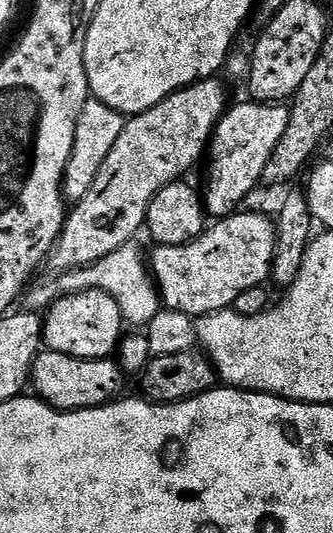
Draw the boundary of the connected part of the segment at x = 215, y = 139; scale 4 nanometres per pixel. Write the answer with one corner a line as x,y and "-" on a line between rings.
246,100
230,107
223,118
217,123
211,135
209,149
205,155
205,166
207,162
207,183
201,186
201,197
204,207
212,219
227,218
236,213
239,206
258,187
263,180
265,164
269,164
269,156
273,156
273,148
285,136
285,128
289,128
290,109
283,104
272,104
270,102
257,102

